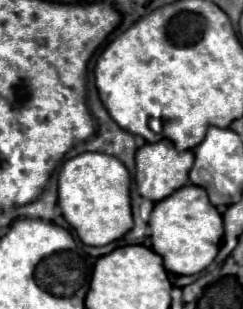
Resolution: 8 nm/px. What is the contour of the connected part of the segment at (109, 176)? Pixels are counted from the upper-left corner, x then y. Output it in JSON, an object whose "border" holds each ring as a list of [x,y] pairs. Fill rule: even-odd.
{"border":[[[82,152],[64,162],[58,176],[58,206],[64,218],[88,246],[106,246],[132,228],[130,174],[126,166],[102,152]]]}

